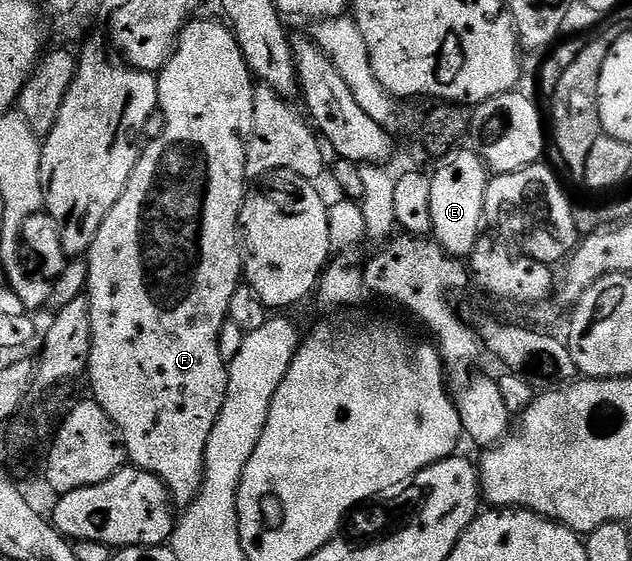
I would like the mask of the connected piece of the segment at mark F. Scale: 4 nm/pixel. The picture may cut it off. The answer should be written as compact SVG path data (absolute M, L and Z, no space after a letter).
M199 17L191 20L182 27L178 34L178 41L174 52L165 66L161 67L158 79L158 110L162 114L162 131L158 138L145 143L139 153L138 163L116 204L104 216L96 236L92 240L90 249L85 255L88 264L88 284L84 297L90 304L92 316L92 348L90 349L90 390L93 401L104 408L106 415L114 422L114 427L122 436L126 446L127 459L137 469L146 470L154 474L166 485L170 491L170 500L175 507L189 506L202 487L204 480L204 460L208 448L208 436L216 424L226 399L226 379L228 377L228 363L220 356L218 341L220 328L229 319L229 304L232 296L244 278L244 250L240 245L240 227L238 217L242 214L242 202L248 193L248 179L246 177L246 143L254 133L254 88L255 79L246 65L246 57L234 39L234 32L229 25L221 21L209 22Z

